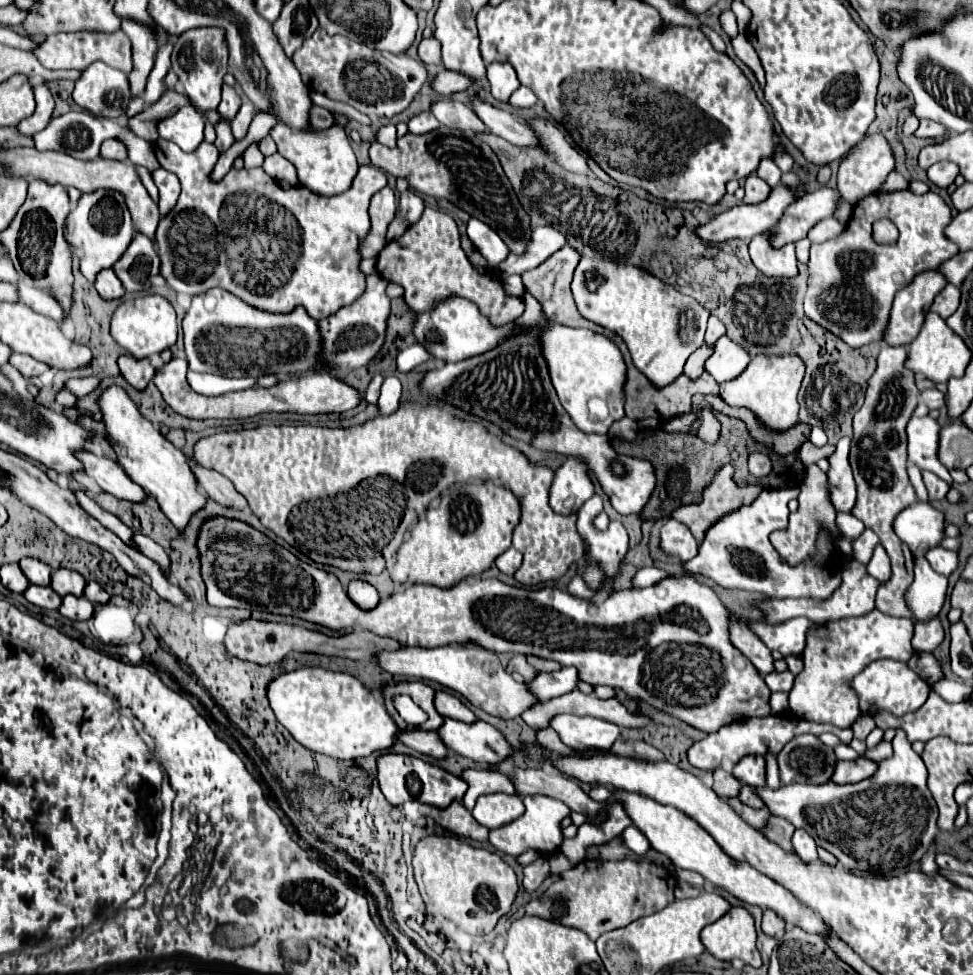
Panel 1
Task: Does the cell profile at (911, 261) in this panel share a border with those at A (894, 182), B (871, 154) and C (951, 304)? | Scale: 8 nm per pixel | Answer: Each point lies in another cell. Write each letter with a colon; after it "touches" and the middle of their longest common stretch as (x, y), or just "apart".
A: touches (894, 191)
B: touches (863, 197)
C: apart

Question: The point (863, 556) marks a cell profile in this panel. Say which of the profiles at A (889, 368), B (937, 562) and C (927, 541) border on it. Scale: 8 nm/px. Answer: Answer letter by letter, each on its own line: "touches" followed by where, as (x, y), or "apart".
A: touches (874, 533)
B: apart
C: apart

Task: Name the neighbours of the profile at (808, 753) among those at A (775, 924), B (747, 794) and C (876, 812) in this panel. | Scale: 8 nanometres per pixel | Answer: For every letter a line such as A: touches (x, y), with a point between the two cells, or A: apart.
A: apart
B: apart
C: touches (804, 783)

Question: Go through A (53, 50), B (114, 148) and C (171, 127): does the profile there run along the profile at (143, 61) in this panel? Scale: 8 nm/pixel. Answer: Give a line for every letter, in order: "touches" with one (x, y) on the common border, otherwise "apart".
A: touches (130, 48)
B: apart
C: apart

